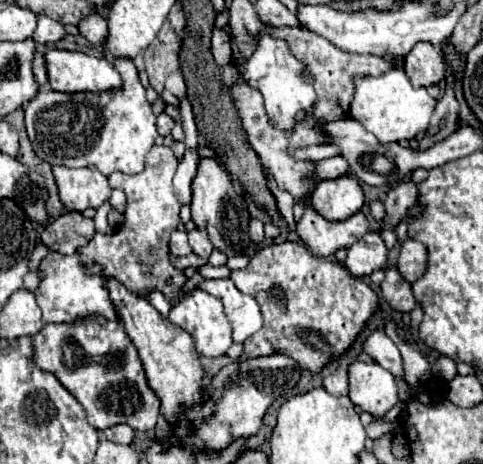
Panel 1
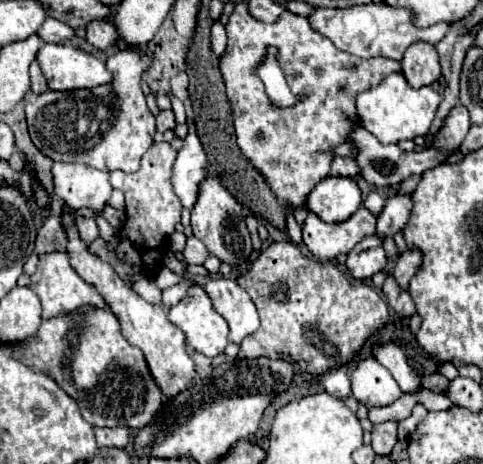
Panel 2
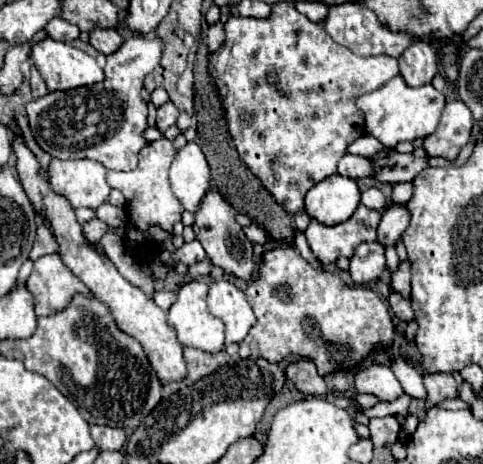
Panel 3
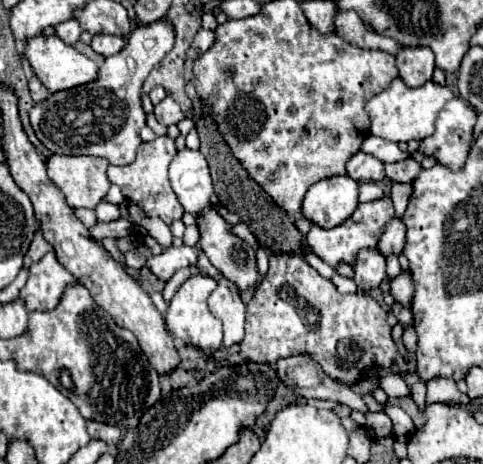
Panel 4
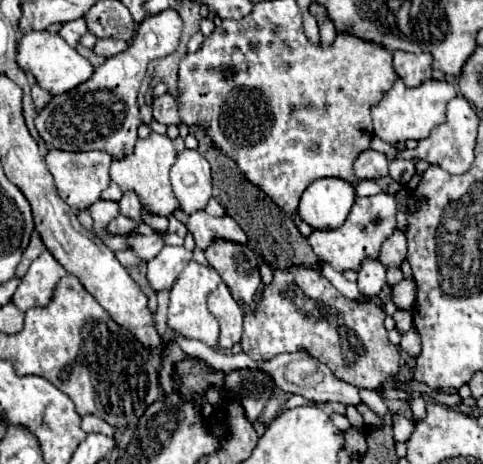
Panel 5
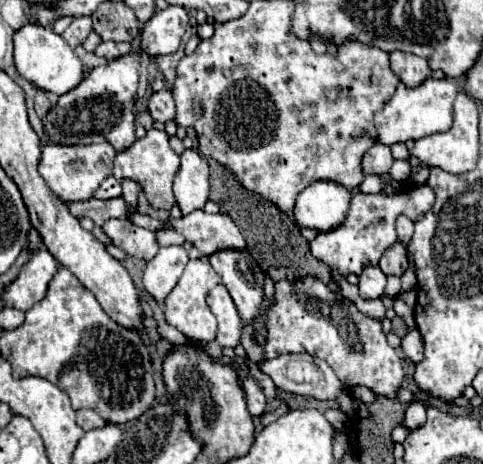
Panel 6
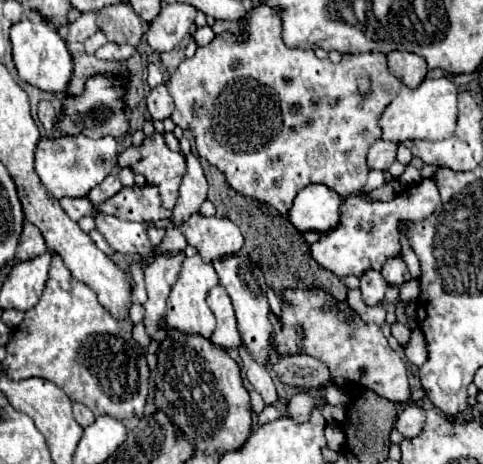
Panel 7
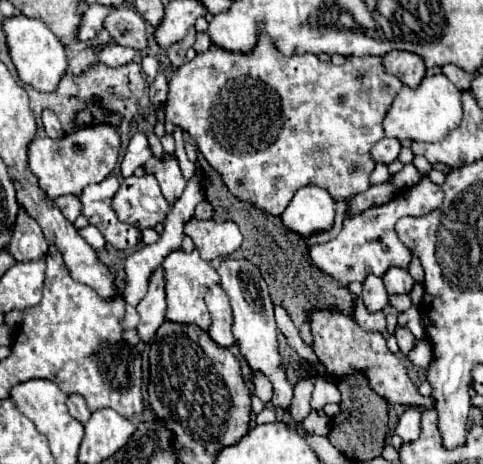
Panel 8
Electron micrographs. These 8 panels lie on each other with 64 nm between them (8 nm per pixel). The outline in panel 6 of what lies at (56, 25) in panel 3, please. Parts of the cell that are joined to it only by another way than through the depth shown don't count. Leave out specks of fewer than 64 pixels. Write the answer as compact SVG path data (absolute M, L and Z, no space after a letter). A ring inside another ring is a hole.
M80 16L80 18L74 18L74 22L64 30L62 38L72 46L76 48L78 44L82 44L86 40L86 36L92 32L92 18L90 16Z

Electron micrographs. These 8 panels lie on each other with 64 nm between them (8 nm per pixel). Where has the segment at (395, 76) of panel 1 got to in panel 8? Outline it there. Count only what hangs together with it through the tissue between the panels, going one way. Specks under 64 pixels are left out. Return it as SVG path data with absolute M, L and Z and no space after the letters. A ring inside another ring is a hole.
M444 74L426 76L416 90L402 86L392 108L384 118L386 136L398 138L398 140L418 140L418 142L442 140L444 136L448 136L452 130L460 126L460 120L462 120L460 96L462 92Z

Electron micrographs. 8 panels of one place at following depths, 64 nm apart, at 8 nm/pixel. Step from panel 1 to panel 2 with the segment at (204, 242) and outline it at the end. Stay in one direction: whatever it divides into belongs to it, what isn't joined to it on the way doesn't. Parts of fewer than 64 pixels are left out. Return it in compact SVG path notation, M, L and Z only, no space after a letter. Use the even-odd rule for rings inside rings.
M190 236L188 242L186 242L186 248L184 248L184 262L186 264L202 264L206 258L208 258L208 250L206 246L196 238L196 236Z

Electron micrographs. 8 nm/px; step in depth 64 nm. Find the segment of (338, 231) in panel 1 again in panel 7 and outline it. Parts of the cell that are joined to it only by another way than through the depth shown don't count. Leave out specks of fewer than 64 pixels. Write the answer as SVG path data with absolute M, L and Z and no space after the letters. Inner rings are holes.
M424 178L420 184L406 188L404 194L388 202L368 202L362 196L352 194L344 200L340 224L332 232L324 234L316 244L312 244L310 254L322 268L328 268L338 278L346 278L346 276L360 278L366 270L380 272L384 260L390 260L392 256L400 256L402 252L398 222L424 220L436 210L438 204L440 204L440 194L432 178Z

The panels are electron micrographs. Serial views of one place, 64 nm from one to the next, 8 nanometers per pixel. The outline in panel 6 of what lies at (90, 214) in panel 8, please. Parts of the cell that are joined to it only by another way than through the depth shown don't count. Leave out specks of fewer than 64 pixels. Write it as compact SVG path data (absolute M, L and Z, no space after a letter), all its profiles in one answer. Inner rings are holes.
M108 176L108 180L104 180L104 184L100 184L100 188L96 190L96 198L100 200L108 200L108 198L116 198L122 194L120 182L114 176ZM110 219L103 226L103 231L110 237L112 244L124 250L130 256L152 260L158 252L158 242L155 233L138 227L127 220Z

